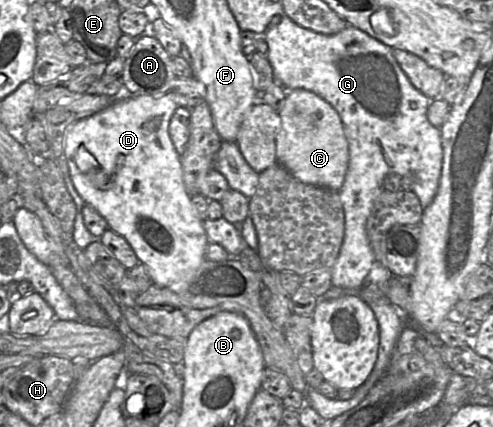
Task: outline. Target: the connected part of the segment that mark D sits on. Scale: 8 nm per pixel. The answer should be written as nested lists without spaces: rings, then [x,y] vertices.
[[[171,91],[159,96],[132,95],[113,102],[103,110],[66,129],[63,154],[75,189],[107,222],[108,228],[124,237],[139,261],[145,265],[152,283],[172,291],[183,291],[206,259],[209,239],[203,221],[191,203],[183,170],[169,135],[169,123],[178,107]]]

